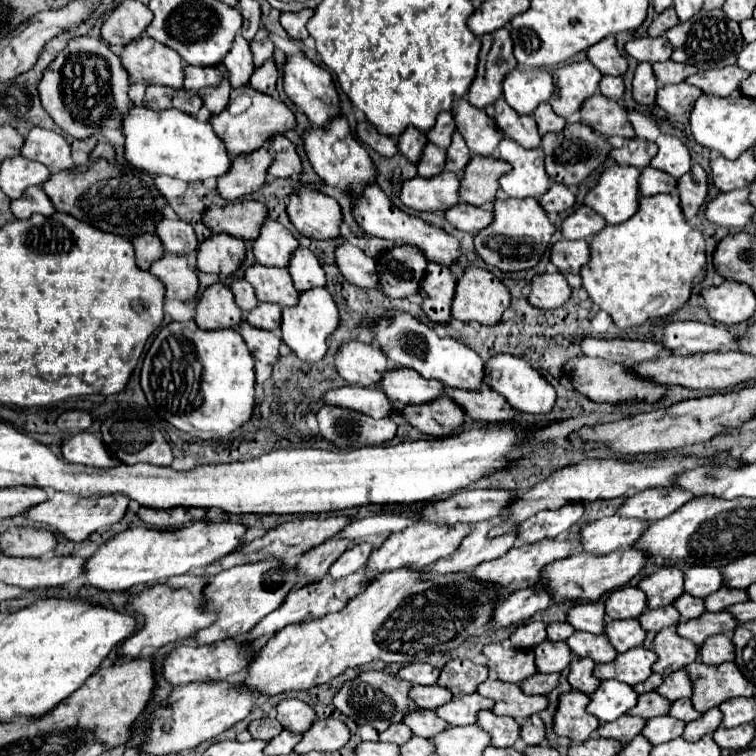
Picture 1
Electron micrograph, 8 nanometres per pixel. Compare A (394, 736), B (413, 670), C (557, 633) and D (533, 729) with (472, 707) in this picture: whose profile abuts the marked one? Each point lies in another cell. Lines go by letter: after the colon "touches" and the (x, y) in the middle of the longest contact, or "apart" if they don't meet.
A: apart
B: apart
C: apart
D: apart

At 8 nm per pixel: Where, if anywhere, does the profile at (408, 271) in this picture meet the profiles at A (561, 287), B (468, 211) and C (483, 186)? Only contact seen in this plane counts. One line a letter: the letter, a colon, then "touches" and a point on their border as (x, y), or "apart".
A: apart
B: apart
C: apart

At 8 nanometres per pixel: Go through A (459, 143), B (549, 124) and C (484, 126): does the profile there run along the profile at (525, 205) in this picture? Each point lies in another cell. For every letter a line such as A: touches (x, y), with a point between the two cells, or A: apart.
A: apart
B: apart
C: apart

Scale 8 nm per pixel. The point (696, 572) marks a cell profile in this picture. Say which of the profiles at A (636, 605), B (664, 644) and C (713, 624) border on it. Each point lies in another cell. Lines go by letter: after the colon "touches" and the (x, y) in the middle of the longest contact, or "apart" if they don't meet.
A: apart
B: apart
C: apart

